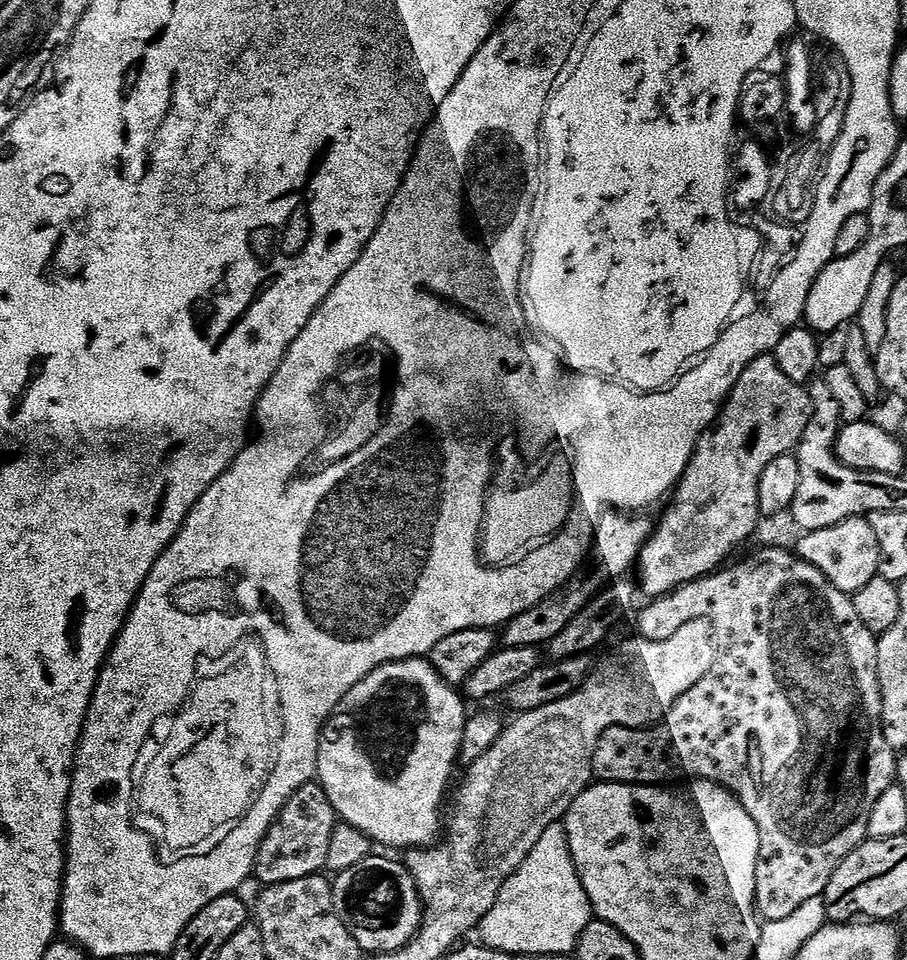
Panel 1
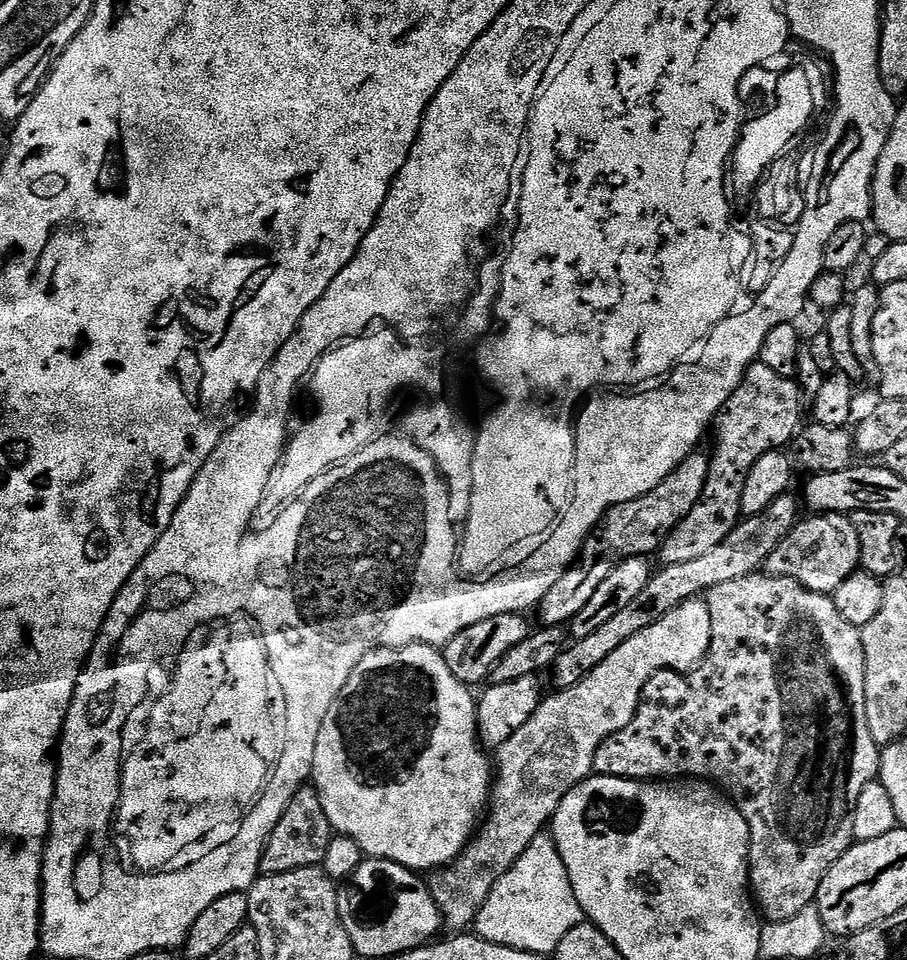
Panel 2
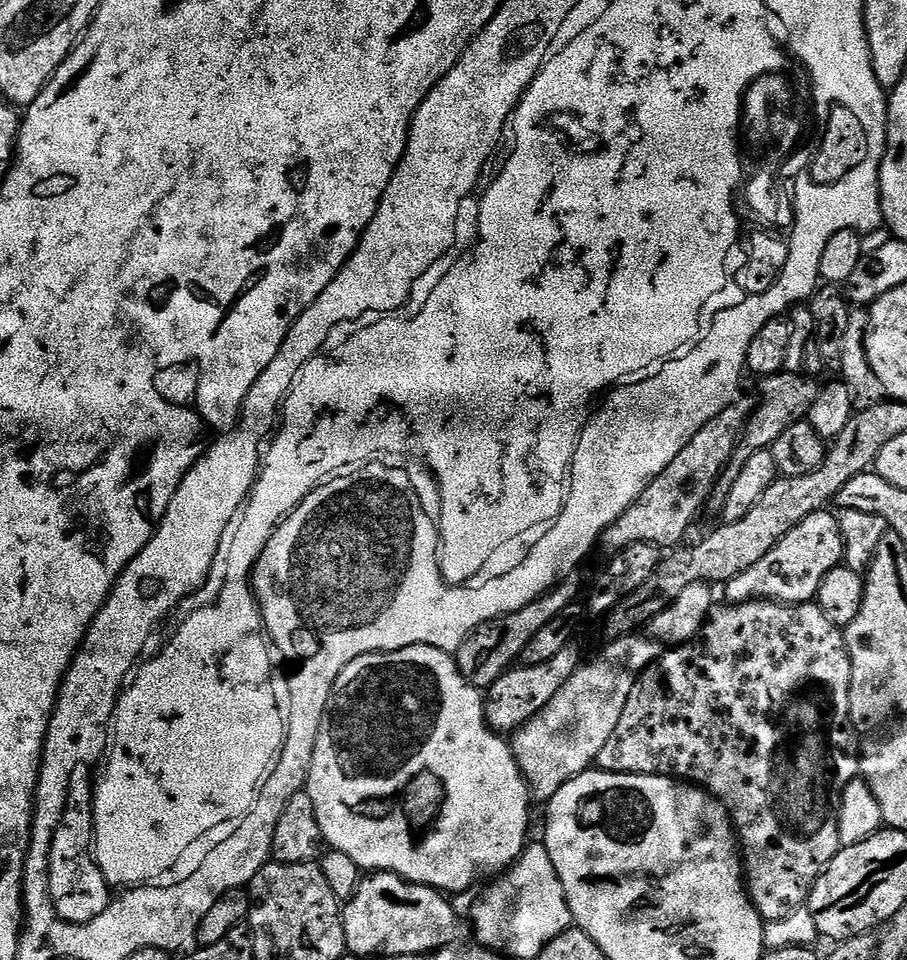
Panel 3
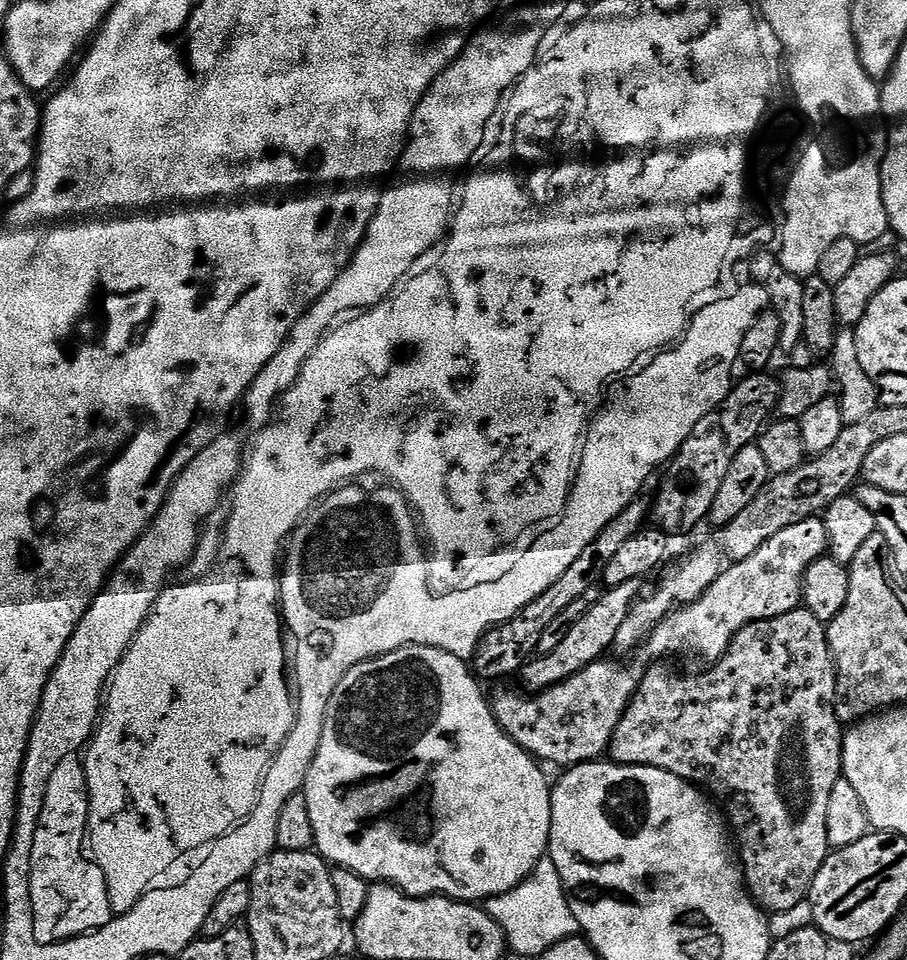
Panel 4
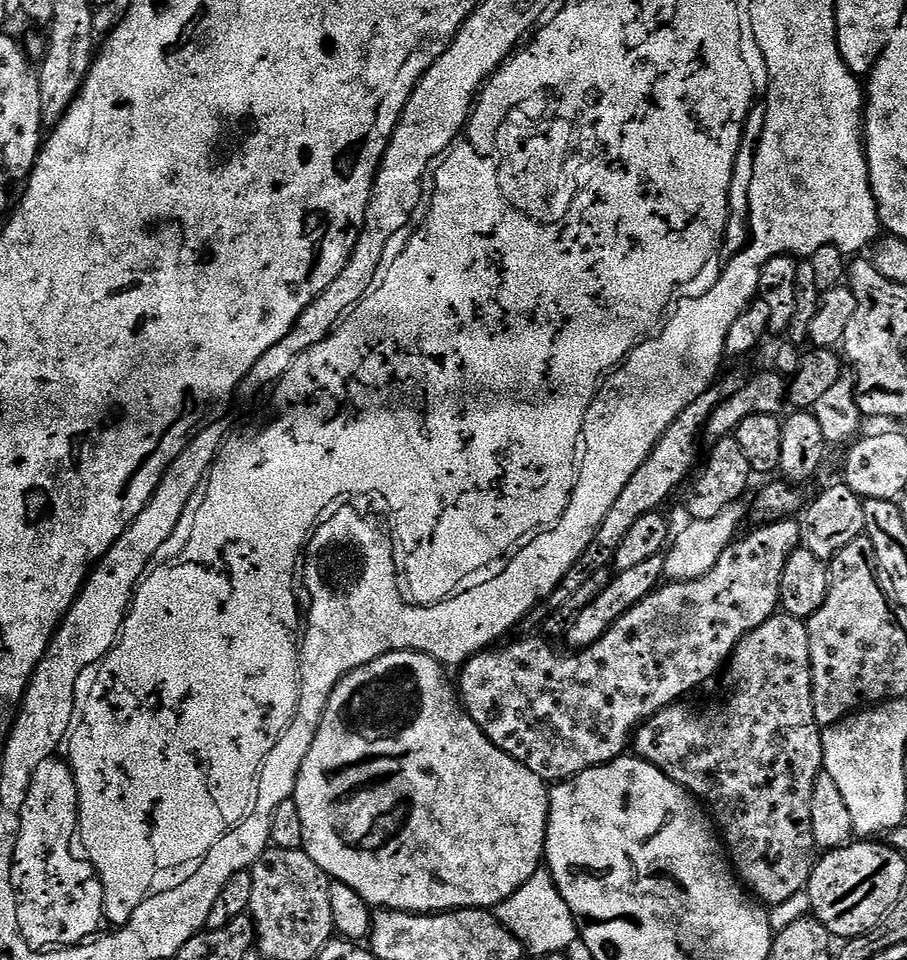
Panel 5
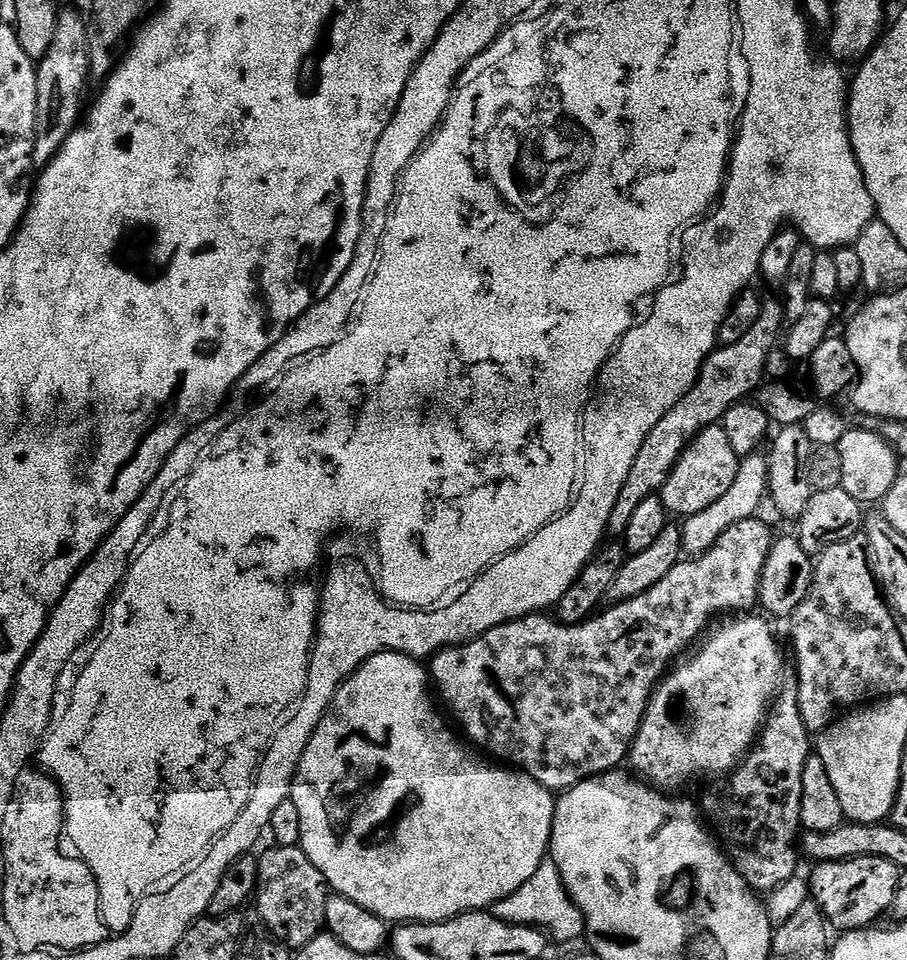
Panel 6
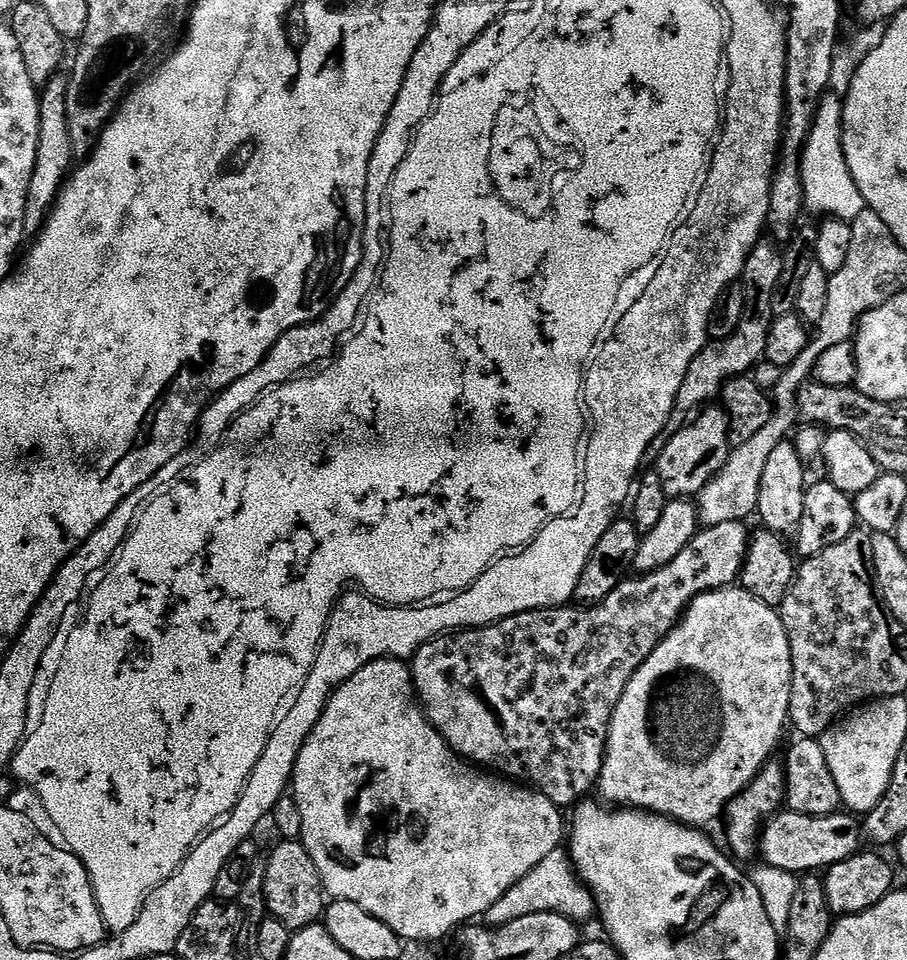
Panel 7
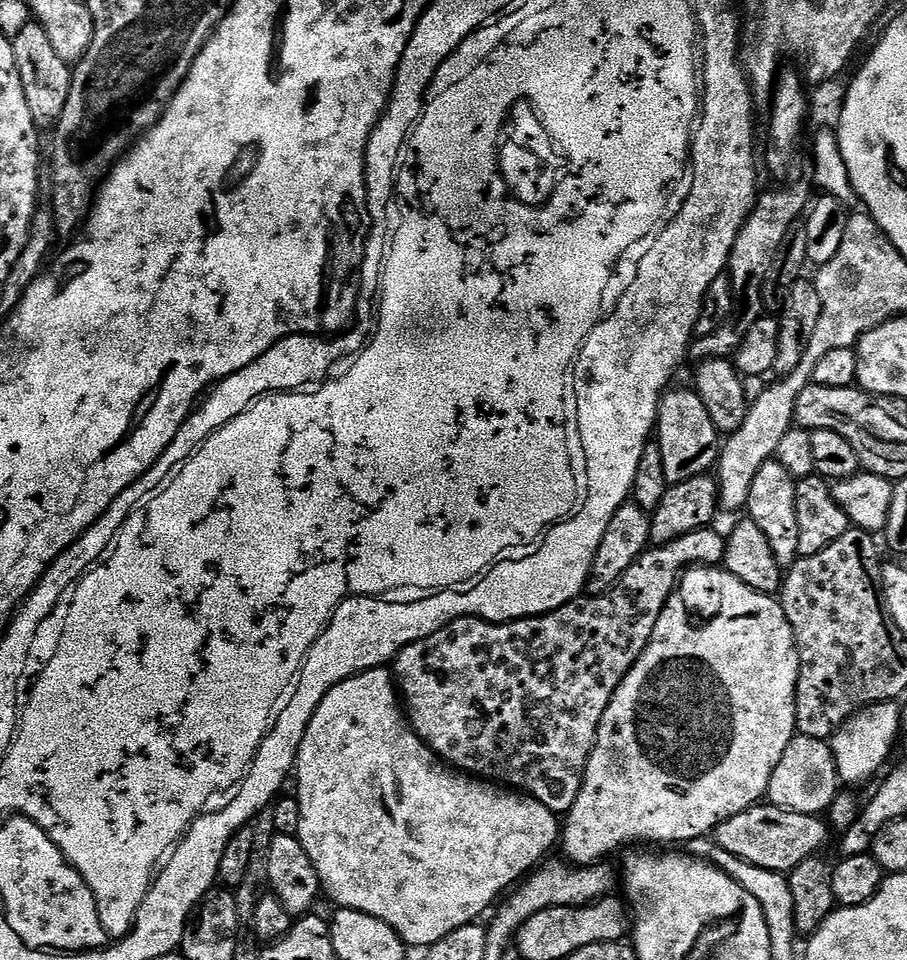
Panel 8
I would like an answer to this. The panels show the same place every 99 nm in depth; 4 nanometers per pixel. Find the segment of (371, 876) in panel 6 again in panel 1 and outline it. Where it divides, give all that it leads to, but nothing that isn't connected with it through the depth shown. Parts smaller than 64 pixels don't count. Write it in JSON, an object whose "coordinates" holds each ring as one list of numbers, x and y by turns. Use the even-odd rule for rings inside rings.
{"coordinates":[[424,658,394,660,390,664,383,664,381,668,375,668,370,675,362,678,362,682,355,684,346,694,346,698,342,698,340,705,332,711,332,717,325,722,324,731,320,734,320,745,318,746,318,766,316,767,318,782,326,790,337,817,343,823,362,830,362,834,366,834,377,845,385,844,388,848,415,850,437,843,442,832,442,809,445,807,446,797,449,795,448,783,452,780,452,771,458,768,460,750,463,746,462,738,466,721,466,711,464,712,463,703,465,704,465,701,462,699,461,693,453,685,447,684,432,669,431,663]]}

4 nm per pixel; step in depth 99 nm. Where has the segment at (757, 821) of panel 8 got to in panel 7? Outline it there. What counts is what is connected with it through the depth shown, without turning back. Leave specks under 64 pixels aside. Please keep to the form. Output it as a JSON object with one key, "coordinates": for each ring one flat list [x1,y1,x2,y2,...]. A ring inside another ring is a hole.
{"coordinates":[[781,810,764,825,760,837,759,855,769,868,797,874,812,874,821,868,833,868,838,862,846,862,862,848,862,824,853,813,837,810,828,816,811,816]]}

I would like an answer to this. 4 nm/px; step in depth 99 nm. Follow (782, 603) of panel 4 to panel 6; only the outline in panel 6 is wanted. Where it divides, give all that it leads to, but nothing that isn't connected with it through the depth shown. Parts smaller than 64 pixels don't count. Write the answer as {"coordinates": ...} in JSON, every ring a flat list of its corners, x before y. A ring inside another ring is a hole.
{"coordinates":[[760,519,743,520,730,526,730,530,726,530,726,534,722,534,722,538,718,538,718,542,714,542,714,546,710,546,710,550,703,552,701,556,681,559,680,563,674,566,674,570,670,570,670,574,666,574,666,578,662,578,662,582,658,582,658,586,650,586,650,590,646,590,646,594,638,594,629,600,615,603,612,606,614,608,610,608,606,612,601,611,591,620,585,620,583,624,561,624,551,615,533,614,511,620,502,626,494,626,494,630,482,634,467,644,457,644,454,648,442,649,430,660,430,676,434,681,435,691,438,696,438,691,440,691,441,698,448,703,449,710,456,715,456,720,464,727,465,734,472,736,471,743,473,745,481,744,482,747,489,748,497,756,493,756,497,761,515,766,519,771,535,778,542,787,553,793,559,794,578,786,591,776,602,776,605,772,619,769,623,765,620,763,623,760,625,763,629,759,632,743,638,734,641,722,644,721,648,701,651,700,656,685,664,679,669,669,709,631,708,620,714,619,715,616,721,615,720,617,723,617,725,614,744,614,757,607,760,599,762,570,766,566,766,558,770,554,774,539,771,526]]}

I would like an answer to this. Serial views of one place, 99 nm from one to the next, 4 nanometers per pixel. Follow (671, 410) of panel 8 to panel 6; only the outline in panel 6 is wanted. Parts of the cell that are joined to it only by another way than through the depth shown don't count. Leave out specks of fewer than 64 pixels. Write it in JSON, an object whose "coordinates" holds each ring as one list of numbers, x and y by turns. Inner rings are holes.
{"coordinates":[[711,424,696,436,696,441,684,451,682,458,674,466,670,478,660,487,660,501,673,517,687,518,702,514,702,510,714,506,714,502,718,502,718,498,722,498,730,490,730,486,734,486,741,459,734,446,730,446,730,438,726,438,724,427]]}

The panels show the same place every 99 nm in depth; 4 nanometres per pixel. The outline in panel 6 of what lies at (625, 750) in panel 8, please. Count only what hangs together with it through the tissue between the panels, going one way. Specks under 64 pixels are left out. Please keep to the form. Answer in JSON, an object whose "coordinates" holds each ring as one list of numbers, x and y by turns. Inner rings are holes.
{"coordinates":[[740,614,725,619,725,624,716,633,713,631,687,659,677,663,656,685,630,753,631,771,651,787,676,790,672,788,684,788,699,776,727,777,740,767,744,757,752,751,781,691,780,675,784,672,784,660,780,657,776,636,767,624,769,621,763,615,752,615,756,614]]}

